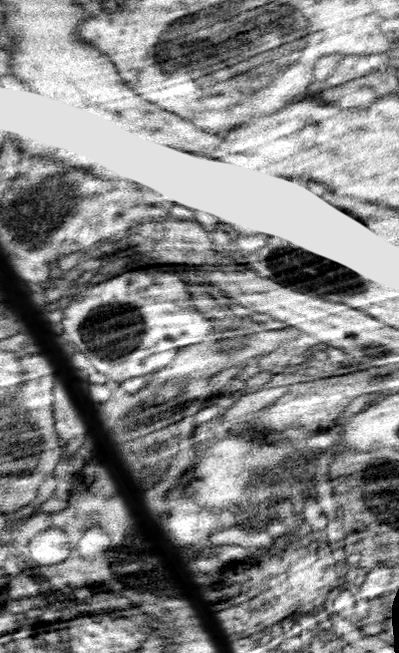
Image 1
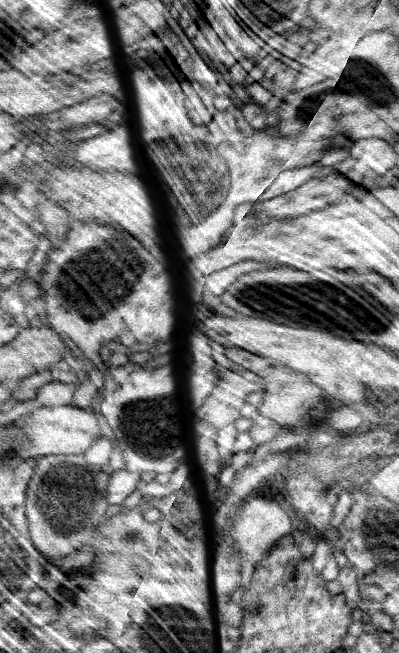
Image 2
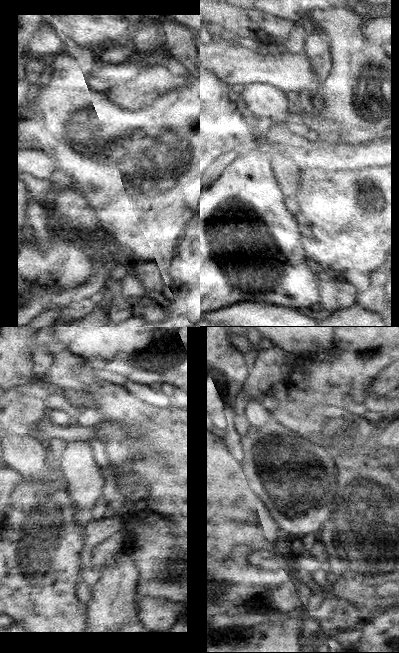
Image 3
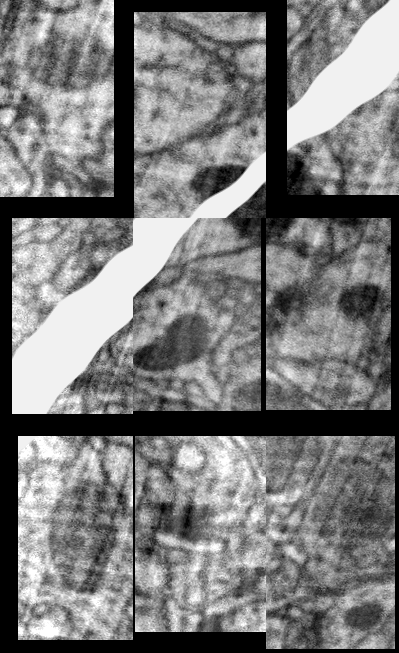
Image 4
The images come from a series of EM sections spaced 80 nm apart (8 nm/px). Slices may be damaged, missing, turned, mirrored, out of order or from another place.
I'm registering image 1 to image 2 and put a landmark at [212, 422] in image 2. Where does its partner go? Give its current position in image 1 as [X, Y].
[207, 363]

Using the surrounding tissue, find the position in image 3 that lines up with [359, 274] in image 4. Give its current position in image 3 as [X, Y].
[368, 335]

